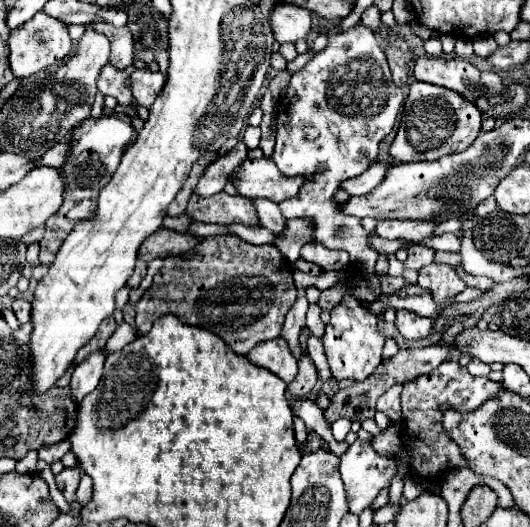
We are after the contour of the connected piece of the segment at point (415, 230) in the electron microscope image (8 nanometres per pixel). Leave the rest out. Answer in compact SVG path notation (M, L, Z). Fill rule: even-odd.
M378 220L376 234L382 238L402 238L402 240L422 240L434 232L432 222L416 222L416 220Z

